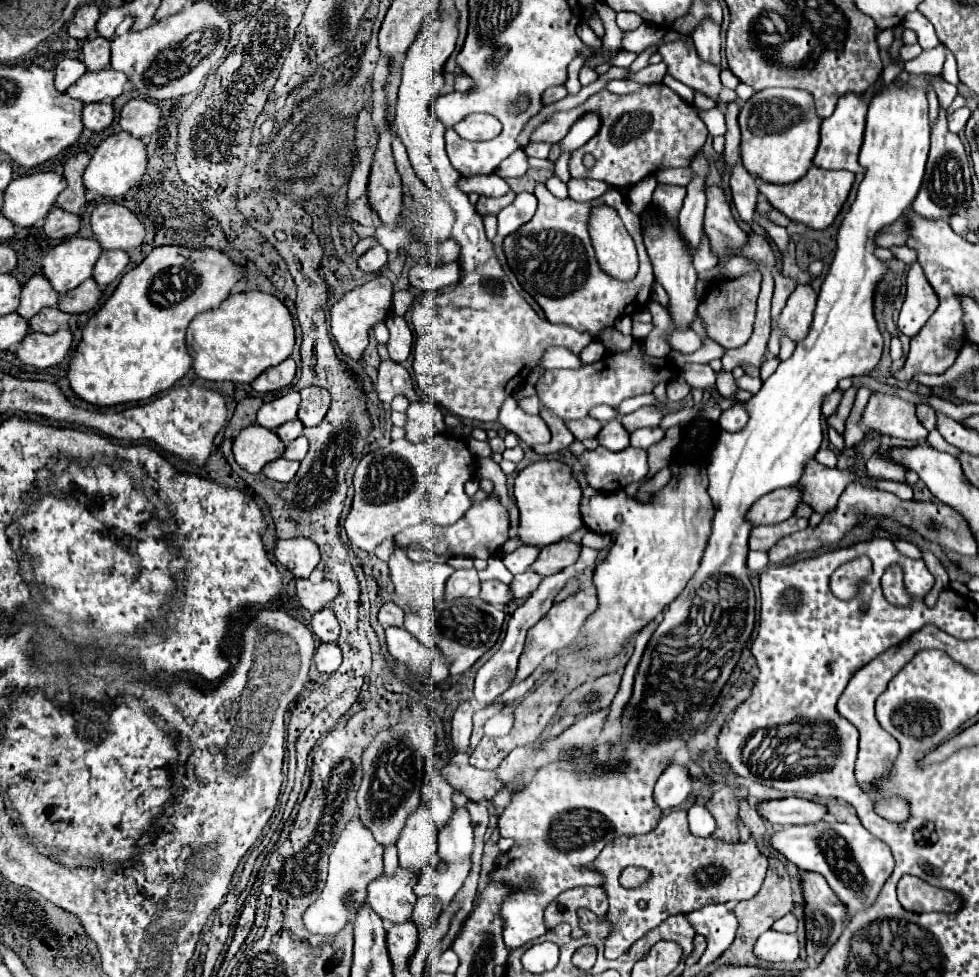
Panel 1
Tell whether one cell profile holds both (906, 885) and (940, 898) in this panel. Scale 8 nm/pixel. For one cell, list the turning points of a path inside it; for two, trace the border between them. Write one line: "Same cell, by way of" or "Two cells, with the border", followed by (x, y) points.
Same cell, by way of (921, 898)

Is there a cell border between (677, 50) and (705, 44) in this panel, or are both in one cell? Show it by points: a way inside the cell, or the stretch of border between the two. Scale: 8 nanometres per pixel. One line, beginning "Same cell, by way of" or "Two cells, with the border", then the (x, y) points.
Two cells, with the border (690, 37), (694, 42), (694, 47), (700, 59), (721, 68)

